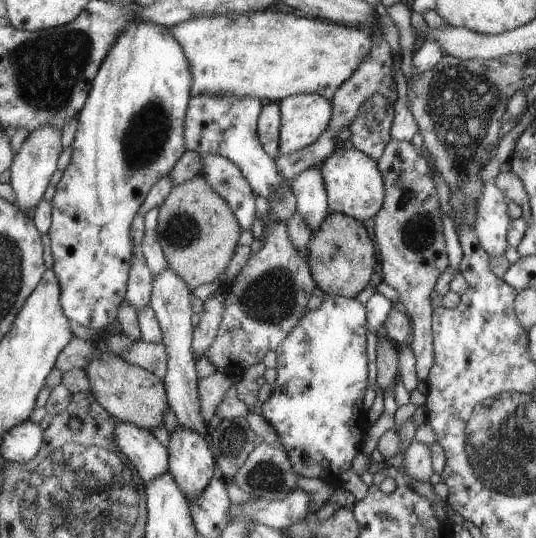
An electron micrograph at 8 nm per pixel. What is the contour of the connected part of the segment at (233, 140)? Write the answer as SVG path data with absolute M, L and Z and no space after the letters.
M199 93L188 100L188 108L184 116L184 137L186 147L193 152L221 155L236 164L241 174L246 178L254 194L269 196L289 182L280 175L276 163L266 153L260 143L256 131L256 120L261 110L260 98L253 95L209 96Z

